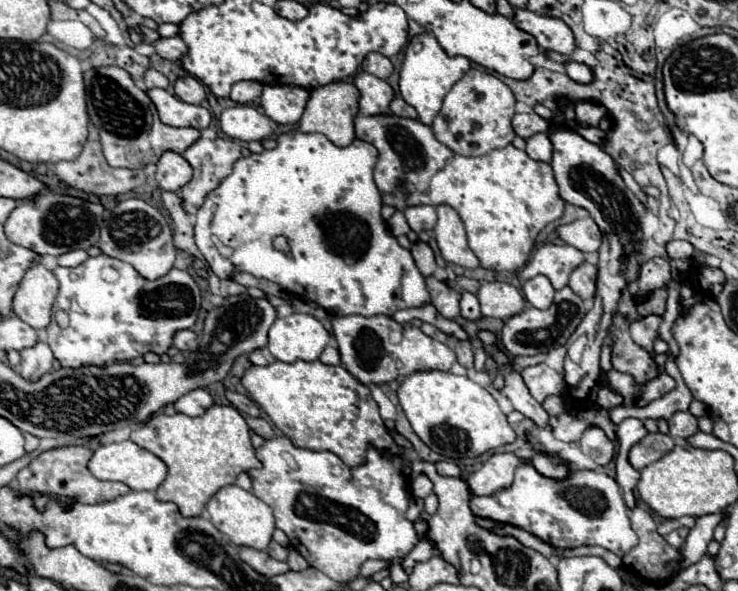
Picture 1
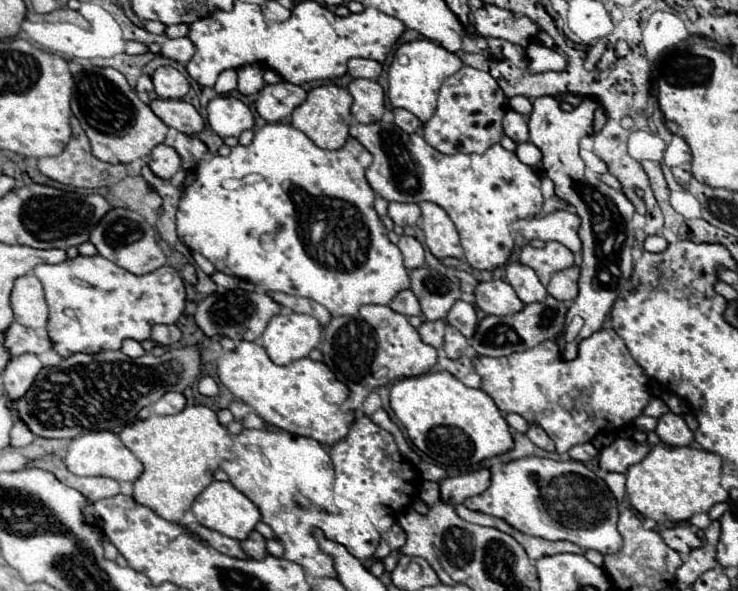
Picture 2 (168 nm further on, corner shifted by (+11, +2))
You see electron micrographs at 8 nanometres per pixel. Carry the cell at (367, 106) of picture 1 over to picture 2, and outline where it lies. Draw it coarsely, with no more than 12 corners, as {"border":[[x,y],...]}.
{"border":[[354,79],[352,117],[370,125],[382,119],[384,91],[376,81]]}

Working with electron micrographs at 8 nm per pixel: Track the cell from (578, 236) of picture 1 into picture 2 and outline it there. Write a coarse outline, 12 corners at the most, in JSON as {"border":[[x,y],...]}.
{"border":[[568,211],[528,217],[512,231],[532,239],[558,241],[574,253],[580,217]]}

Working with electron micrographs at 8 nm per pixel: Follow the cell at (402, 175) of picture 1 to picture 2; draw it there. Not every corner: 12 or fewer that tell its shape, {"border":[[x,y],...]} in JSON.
{"border":[[352,123],[386,201],[432,201],[474,269],[504,265],[542,209],[514,151],[444,155],[394,123]]}

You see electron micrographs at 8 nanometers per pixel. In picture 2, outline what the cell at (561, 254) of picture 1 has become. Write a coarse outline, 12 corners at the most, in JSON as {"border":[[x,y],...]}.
{"border":[[556,241],[542,249],[526,245],[520,263],[532,267],[542,285],[574,265],[570,249]]}

